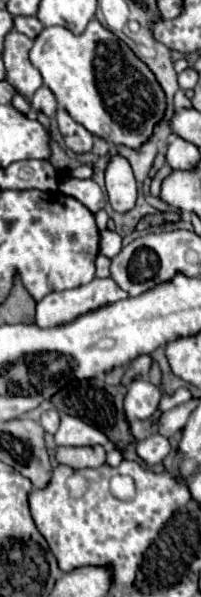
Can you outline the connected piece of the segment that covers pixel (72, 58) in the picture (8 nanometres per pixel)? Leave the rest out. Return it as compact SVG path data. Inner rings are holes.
M92 19L80 35L74 35L66 27L44 27L30 49L30 63L40 71L44 85L74 121L84 125L92 135L110 139L116 145L138 149L164 115L166 101L156 77L98 19Z

